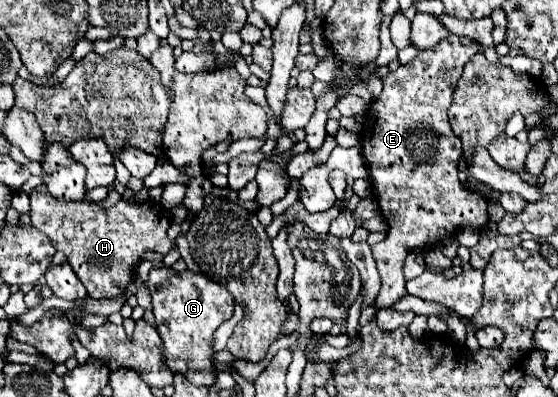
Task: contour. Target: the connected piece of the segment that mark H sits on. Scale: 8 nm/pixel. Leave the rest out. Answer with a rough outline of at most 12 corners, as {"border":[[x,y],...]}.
{"border":[[30,191],[30,221],[92,299],[124,297],[166,255],[162,203],[62,203]]}

